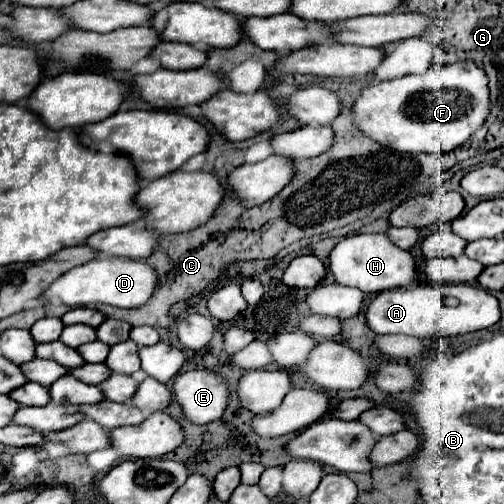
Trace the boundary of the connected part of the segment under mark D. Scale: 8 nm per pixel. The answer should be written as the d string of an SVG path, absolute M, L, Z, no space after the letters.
M104 256L92 260L84 266L72 268L70 272L62 274L50 288L44 292L44 300L58 296L66 306L98 306L98 304L112 304L118 308L138 308L144 306L158 284L156 270L146 264L144 260L130 260L118 256Z

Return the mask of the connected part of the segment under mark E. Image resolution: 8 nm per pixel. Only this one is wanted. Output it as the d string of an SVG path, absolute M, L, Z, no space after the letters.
M192 370L192 372L182 372L174 380L174 398L180 402L182 412L186 418L194 424L210 424L214 420L220 420L228 408L230 402L230 390L228 382L212 370Z

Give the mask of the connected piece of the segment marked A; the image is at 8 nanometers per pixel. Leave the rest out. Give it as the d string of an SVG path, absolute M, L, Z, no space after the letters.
M418 284L414 288L386 290L378 294L368 310L368 326L376 334L408 334L416 338L458 336L494 326L500 320L498 300L476 284Z

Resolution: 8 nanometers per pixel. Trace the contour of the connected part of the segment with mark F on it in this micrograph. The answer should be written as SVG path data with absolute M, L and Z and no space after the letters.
M472 60L432 66L426 74L402 76L366 86L354 100L354 122L366 136L396 152L450 152L478 132L488 116L492 102L488 76Z

